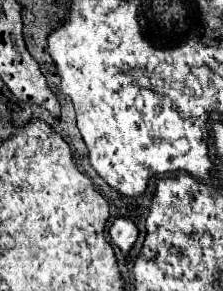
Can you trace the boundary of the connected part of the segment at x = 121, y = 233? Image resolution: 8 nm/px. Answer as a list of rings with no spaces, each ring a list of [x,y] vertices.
[[[115,218],[111,228],[109,228],[109,236],[121,248],[121,252],[129,252],[131,246],[135,244],[137,236],[139,236],[139,230],[137,230],[137,226],[131,220]]]

